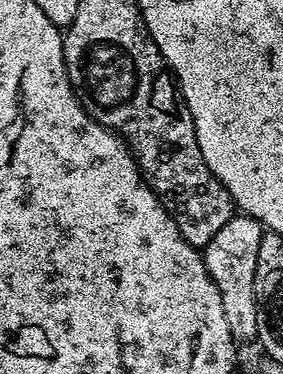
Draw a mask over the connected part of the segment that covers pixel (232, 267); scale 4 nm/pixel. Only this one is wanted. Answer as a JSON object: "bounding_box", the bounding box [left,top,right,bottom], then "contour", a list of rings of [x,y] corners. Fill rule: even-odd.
{"bounding_box":[201,214,264,342],"contour":[[[236,214],[229,218],[229,222],[225,222],[225,226],[221,226],[221,230],[217,230],[213,242],[209,242],[201,249],[205,266],[221,294],[221,306],[225,306],[225,322],[229,322],[229,330],[237,342],[243,342],[243,340],[254,341],[256,339],[255,275],[257,274],[257,250],[261,247],[261,238],[264,231],[263,225],[255,221],[252,216]]]}

